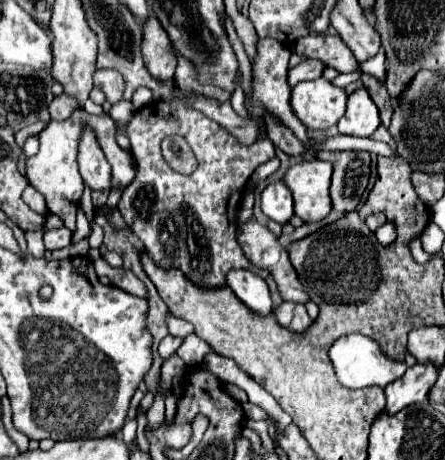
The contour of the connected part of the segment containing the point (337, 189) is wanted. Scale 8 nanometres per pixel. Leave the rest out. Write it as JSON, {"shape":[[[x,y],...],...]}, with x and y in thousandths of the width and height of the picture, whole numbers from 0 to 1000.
{"shape":[[[717,330],[717,348],[748,357],[744,435],[748,457],[802,457],[811,426],[829,400],[834,335],[829,330]]]}

